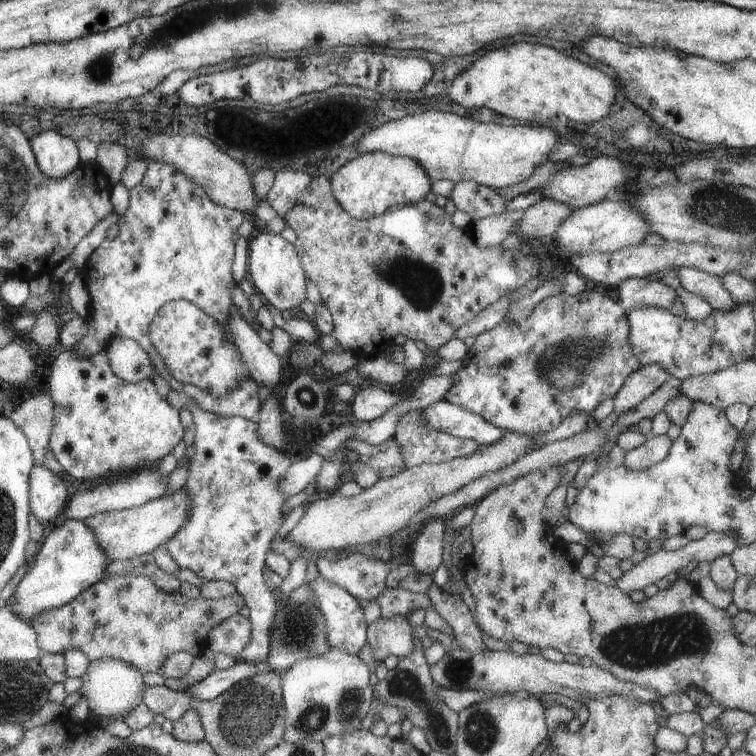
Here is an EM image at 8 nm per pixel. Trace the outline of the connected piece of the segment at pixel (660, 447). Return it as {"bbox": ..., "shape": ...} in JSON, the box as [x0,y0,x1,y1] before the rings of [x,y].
{"bbox":[623,435,672,470],"shape":[[[668,435],[652,437],[638,448],[626,452],[623,465],[632,470],[650,468],[668,456],[672,443]]]}

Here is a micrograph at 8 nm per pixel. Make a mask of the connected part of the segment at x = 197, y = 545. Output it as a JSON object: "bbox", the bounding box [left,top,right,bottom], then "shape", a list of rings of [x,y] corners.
{"bbox":[165,389,292,663],"shape":[[[170,389],[166,397],[175,407],[181,407],[184,403],[192,406],[193,423],[196,426],[193,442],[196,453],[190,460],[190,474],[184,485],[191,502],[191,517],[188,517],[165,547],[180,568],[189,568],[204,581],[226,581],[237,588],[250,609],[248,618],[251,622],[251,639],[237,654],[236,662],[264,663],[272,650],[271,630],[274,628],[277,602],[262,578],[262,566],[272,538],[276,536],[278,528],[286,519],[282,516],[282,506],[290,496],[279,489],[279,484],[283,482],[284,473],[291,468],[292,456],[264,444],[256,434],[256,420],[251,421],[239,416],[219,416],[202,410],[196,404],[192,404],[186,393],[174,389]]]}

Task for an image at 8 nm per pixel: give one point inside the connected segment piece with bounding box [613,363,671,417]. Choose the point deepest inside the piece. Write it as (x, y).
(642, 383)

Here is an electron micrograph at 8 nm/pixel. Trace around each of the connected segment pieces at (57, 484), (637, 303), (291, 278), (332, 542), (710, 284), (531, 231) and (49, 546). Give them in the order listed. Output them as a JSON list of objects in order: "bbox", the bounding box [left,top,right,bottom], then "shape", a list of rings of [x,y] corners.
[{"bbox":[31,464,68,524],"shape":[[[44,464],[36,465],[31,472],[31,507],[32,514],[41,524],[55,524],[56,518],[64,502],[68,500],[66,484],[61,476],[56,476],[52,470],[44,468]]]},{"bbox":[610,277,678,311],"shape":[[[646,277],[627,278],[610,293],[627,311],[646,305],[654,305],[670,310],[678,298],[674,288],[660,280],[650,281]]]},{"bbox":[248,232,306,313],"shape":[[[258,232],[249,241],[248,279],[254,284],[256,292],[266,298],[281,313],[292,306],[298,306],[306,298],[306,276],[300,264],[299,254],[281,234]]]},{"bbox":[286,431,540,555],"shape":[[[508,431],[504,438],[491,445],[482,445],[482,448],[471,455],[456,457],[452,461],[408,467],[396,476],[380,478],[375,485],[353,497],[344,497],[335,492],[310,504],[300,522],[286,538],[302,548],[324,555],[334,555],[344,550],[355,550],[358,544],[372,543],[379,541],[380,538],[390,537],[405,527],[406,523],[425,506],[463,489],[463,486],[483,477],[486,473],[502,470],[517,458],[530,454],[540,447],[535,446],[534,438],[533,434]]]},{"bbox":[674,267,738,311],"shape":[[[676,267],[674,270],[678,272],[681,285],[688,292],[707,300],[713,309],[731,311],[738,306],[732,295],[722,286],[718,275],[690,267]]]},{"bbox":[517,199,575,240],"shape":[[[540,199],[536,204],[525,209],[517,234],[526,236],[528,239],[540,237],[548,240],[559,224],[562,224],[575,210],[554,199]]]},{"bbox":[10,519,111,622],"shape":[[[63,519],[54,525],[39,552],[34,552],[28,572],[16,587],[10,598],[10,610],[17,617],[31,622],[35,614],[43,610],[55,609],[74,601],[83,590],[104,578],[111,560],[99,545],[94,531],[86,522]]]}]

